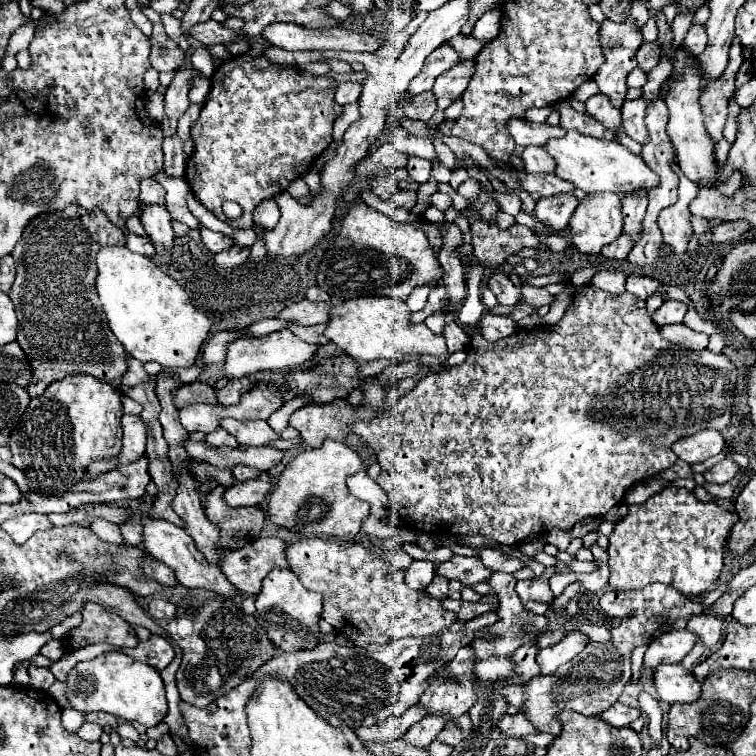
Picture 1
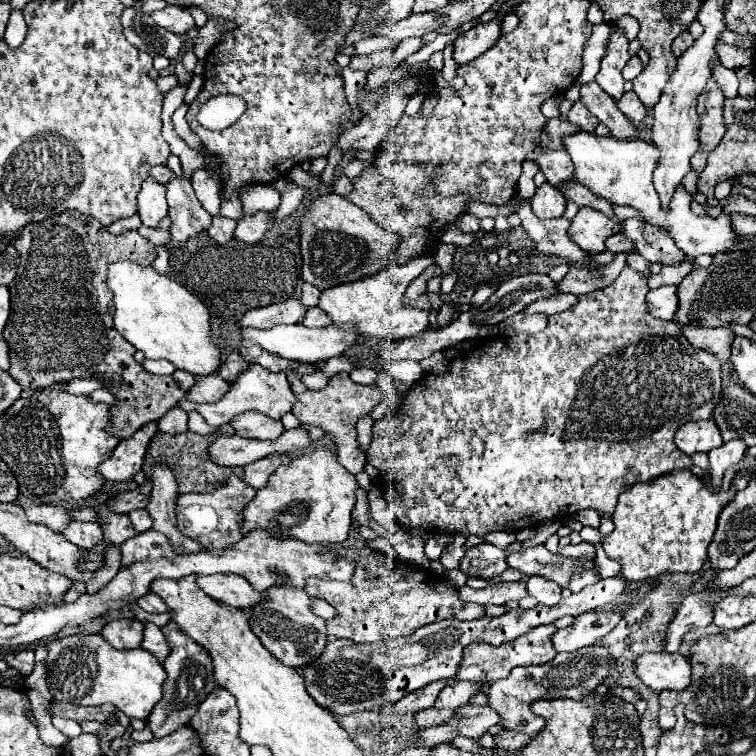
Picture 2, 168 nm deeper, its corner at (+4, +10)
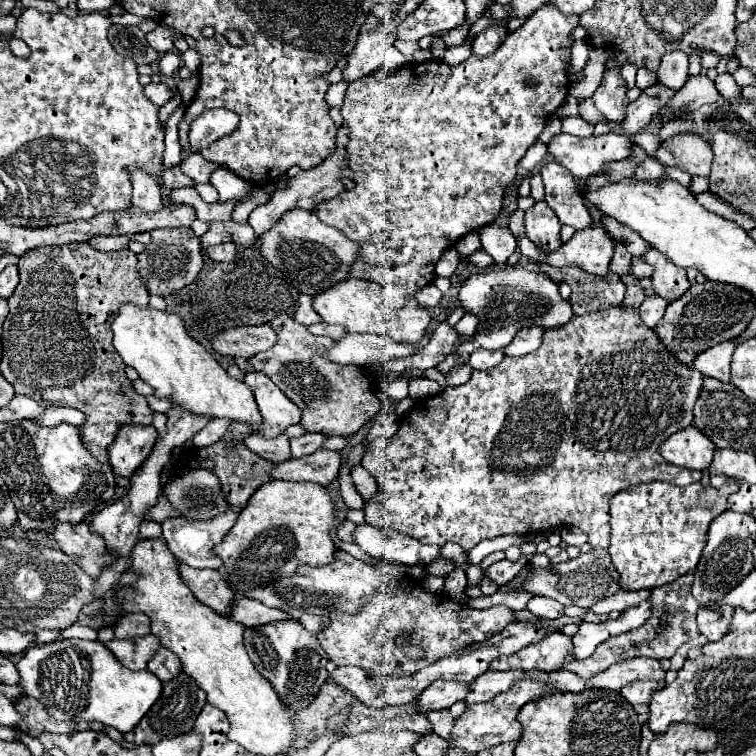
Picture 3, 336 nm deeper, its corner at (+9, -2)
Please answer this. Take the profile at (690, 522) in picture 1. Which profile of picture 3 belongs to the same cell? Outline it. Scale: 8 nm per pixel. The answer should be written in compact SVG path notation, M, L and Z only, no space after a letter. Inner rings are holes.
M662 482L638 484L610 498L610 546L612 564L620 574L622 590L652 590L674 582L696 568L706 546L710 522L728 508L728 496L736 492L736 484L722 488L704 488L690 484L686 488Z

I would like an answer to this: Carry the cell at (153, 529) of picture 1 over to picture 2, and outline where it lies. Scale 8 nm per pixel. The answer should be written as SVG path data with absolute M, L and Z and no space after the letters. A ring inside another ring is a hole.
M215 574L215 576L197 576L199 588L211 596L213 600L225 602L233 608L253 608L259 602L265 602L267 596L263 592L255 592L251 584L237 574Z

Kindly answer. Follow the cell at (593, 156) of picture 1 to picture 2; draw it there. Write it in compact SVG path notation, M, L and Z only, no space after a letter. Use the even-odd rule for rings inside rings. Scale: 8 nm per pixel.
M577 132L573 136L567 136L563 140L567 154L571 156L575 164L575 180L583 186L587 186L597 196L603 196L611 204L617 206L631 206L639 210L643 222L661 228L671 234L675 246L685 252L689 258L695 258L699 254L721 254L735 250L735 244L741 242L739 234L731 228L731 216L721 214L717 218L711 216L697 216L691 210L693 194L689 194L683 184L673 194L669 210L663 210L661 200L653 186L653 170L659 162L659 150L655 144L645 140L617 140L613 136L595 136L587 132Z

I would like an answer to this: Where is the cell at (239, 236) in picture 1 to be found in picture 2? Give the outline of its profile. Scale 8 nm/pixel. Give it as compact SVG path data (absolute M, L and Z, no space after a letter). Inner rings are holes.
M203 166L203 168L199 168L199 170L193 174L191 182L193 182L195 194L197 194L199 202L201 202L201 206L203 206L211 216L219 214L219 204L221 204L221 200L219 200L221 180L217 178L217 174L215 174L211 168Z

